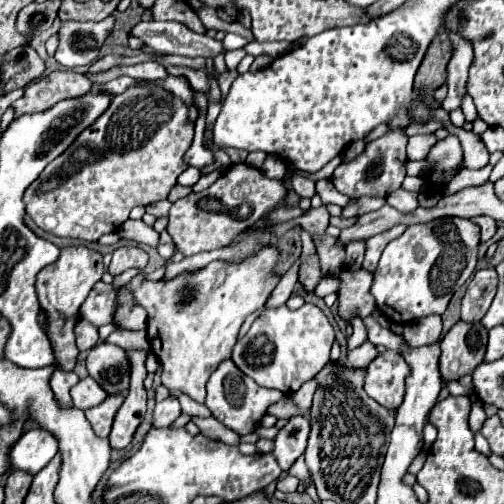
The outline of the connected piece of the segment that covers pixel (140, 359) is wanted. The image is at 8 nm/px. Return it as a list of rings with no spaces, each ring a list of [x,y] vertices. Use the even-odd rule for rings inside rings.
[[[126,350],[126,358],[130,362],[130,388],[124,404],[120,406],[114,426],[110,432],[110,446],[112,448],[126,448],[132,440],[132,434],[136,432],[138,424],[144,418],[146,412],[146,356],[148,350]]]

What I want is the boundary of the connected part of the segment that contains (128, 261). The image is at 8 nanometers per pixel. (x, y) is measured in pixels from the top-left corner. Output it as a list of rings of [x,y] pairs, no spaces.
[[[122,246],[118,250],[114,250],[112,254],[112,262],[108,266],[108,272],[112,276],[138,266],[142,270],[147,265],[148,254],[137,246]]]

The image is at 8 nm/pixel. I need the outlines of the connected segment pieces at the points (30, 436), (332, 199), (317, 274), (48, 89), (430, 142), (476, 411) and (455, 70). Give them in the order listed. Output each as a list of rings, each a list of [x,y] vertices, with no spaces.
[[[32,428],[20,436],[20,440],[10,450],[10,464],[14,470],[24,470],[28,474],[38,474],[58,450],[58,442],[52,434],[42,428]]]
[[[322,179],[316,182],[316,192],[319,194],[322,203],[324,205],[331,203],[342,208],[345,207],[349,203],[350,198],[340,194],[330,181],[330,179]]]
[[[302,232],[302,244],[304,244],[304,250],[302,250],[302,258],[300,258],[302,266],[300,266],[298,280],[304,284],[306,290],[314,290],[322,278],[322,272],[320,272],[318,256],[314,250],[314,242],[312,242],[308,232]]]
[[[54,71],[48,76],[40,78],[34,84],[28,84],[24,88],[24,94],[20,100],[14,102],[16,116],[26,112],[40,112],[56,102],[82,96],[90,90],[90,80],[80,73]]]
[[[434,134],[412,136],[412,138],[408,140],[406,152],[408,152],[408,156],[426,156],[428,150],[434,146],[434,142],[436,142],[436,136],[434,136]]]
[[[476,400],[476,402],[472,404],[472,412],[470,412],[470,428],[472,428],[472,432],[478,432],[484,420],[486,420],[486,414],[484,414],[482,402]]]
[[[448,30],[448,36],[452,40],[452,58],[446,68],[446,84],[448,84],[448,96],[442,102],[442,108],[446,112],[452,112],[454,108],[460,108],[460,100],[466,92],[466,78],[468,78],[468,68],[472,62],[472,46],[462,34],[456,30]]]

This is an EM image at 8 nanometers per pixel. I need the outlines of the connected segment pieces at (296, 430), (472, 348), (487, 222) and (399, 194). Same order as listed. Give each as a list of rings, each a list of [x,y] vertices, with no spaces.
[[[298,414],[298,416],[290,416],[288,424],[284,428],[280,428],[280,432],[276,434],[272,454],[284,472],[288,472],[288,468],[294,464],[294,460],[300,454],[304,454],[308,432],[310,432],[308,418]]]
[[[458,322],[442,338],[440,374],[444,382],[458,380],[464,374],[474,372],[484,362],[488,332],[482,324]]]
[[[476,216],[474,222],[482,228],[482,242],[490,240],[496,232],[496,220],[494,218],[488,218],[488,216]]]
[[[399,188],[392,192],[386,200],[390,206],[396,208],[400,212],[412,213],[419,207],[416,196],[416,193]]]

